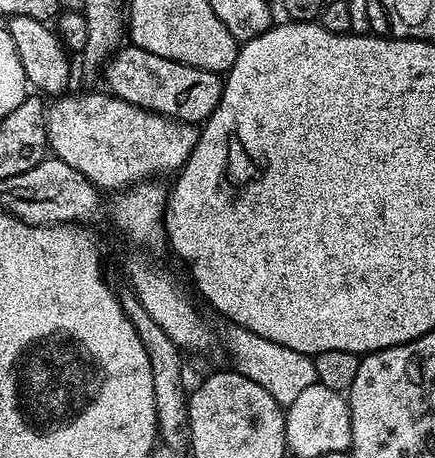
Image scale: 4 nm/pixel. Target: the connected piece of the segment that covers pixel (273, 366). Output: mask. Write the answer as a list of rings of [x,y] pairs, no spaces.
[[[233,325],[229,329],[229,355],[237,362],[234,363],[236,370],[263,385],[263,389],[267,389],[282,408],[289,408],[291,401],[295,401],[303,389],[317,382],[315,365],[310,356],[295,353],[295,349],[287,349],[275,341],[267,341],[267,337],[259,337],[259,333],[251,333],[243,327]]]

